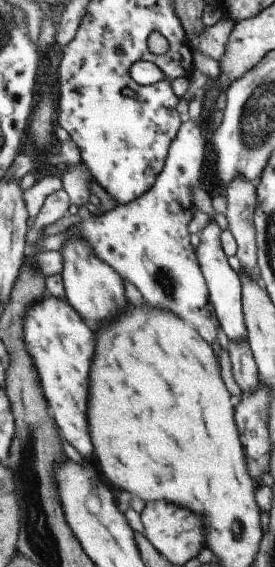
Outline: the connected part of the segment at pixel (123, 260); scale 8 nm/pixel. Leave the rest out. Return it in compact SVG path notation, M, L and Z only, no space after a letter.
M183 117L170 141L162 171L145 194L97 217L78 207L80 221L72 229L42 236L39 244L44 251L60 251L68 239L86 241L94 257L110 265L121 279L130 281L150 307L174 313L210 344L218 335L219 325L186 229L194 212L192 189L202 183L204 145L198 124Z

